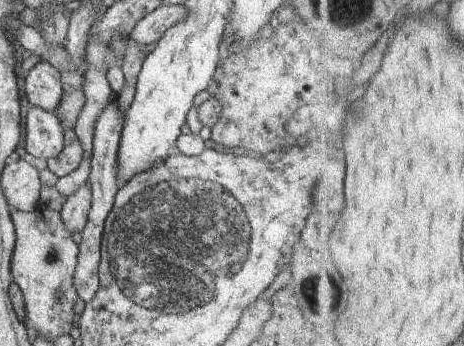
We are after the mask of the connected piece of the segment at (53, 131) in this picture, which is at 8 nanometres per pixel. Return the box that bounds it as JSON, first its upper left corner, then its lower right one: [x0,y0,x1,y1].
[25,106,64,157]

